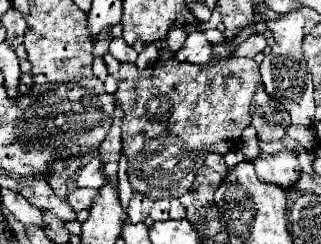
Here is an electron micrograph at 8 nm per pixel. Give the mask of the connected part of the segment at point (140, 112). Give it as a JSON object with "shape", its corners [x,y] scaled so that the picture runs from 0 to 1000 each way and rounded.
{"shape":[[[717,234],[673,266],[598,266],[517,242],[442,291],[417,258],[374,258],[355,398],[386,463],[380,619],[399,652],[399,734],[411,775],[449,791],[467,824],[567,807],[592,775],[604,717],[654,619],[704,635],[748,594],[748,553],[779,512],[779,414],[810,348],[816,324],[791,242]]]}

